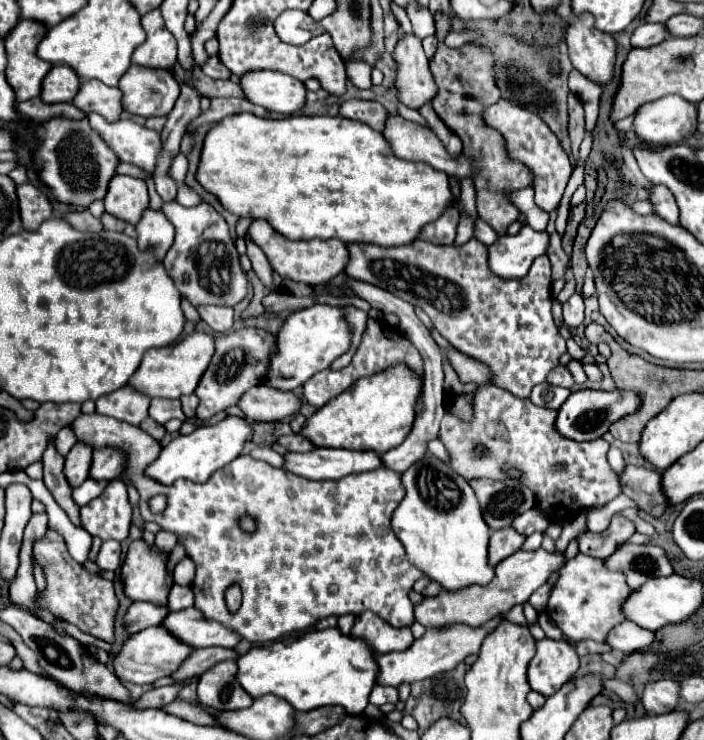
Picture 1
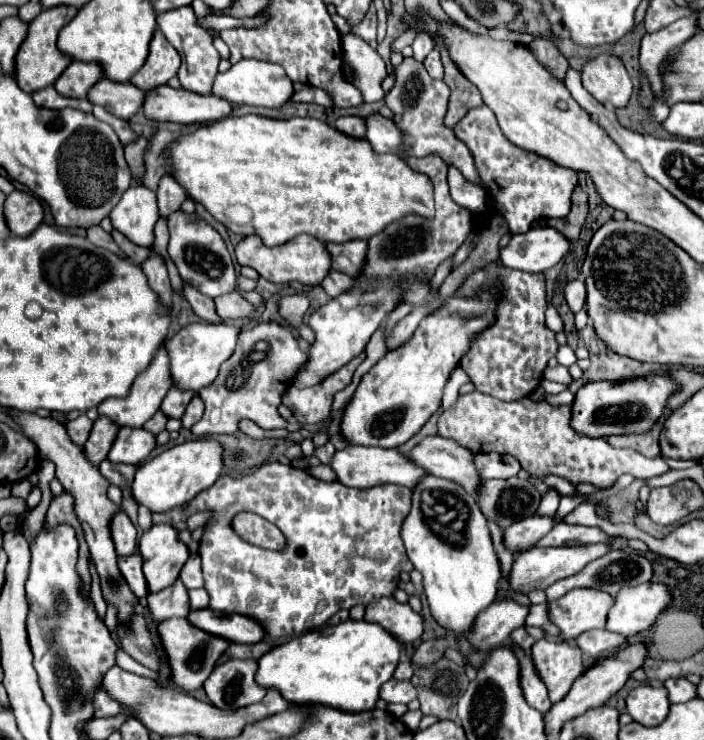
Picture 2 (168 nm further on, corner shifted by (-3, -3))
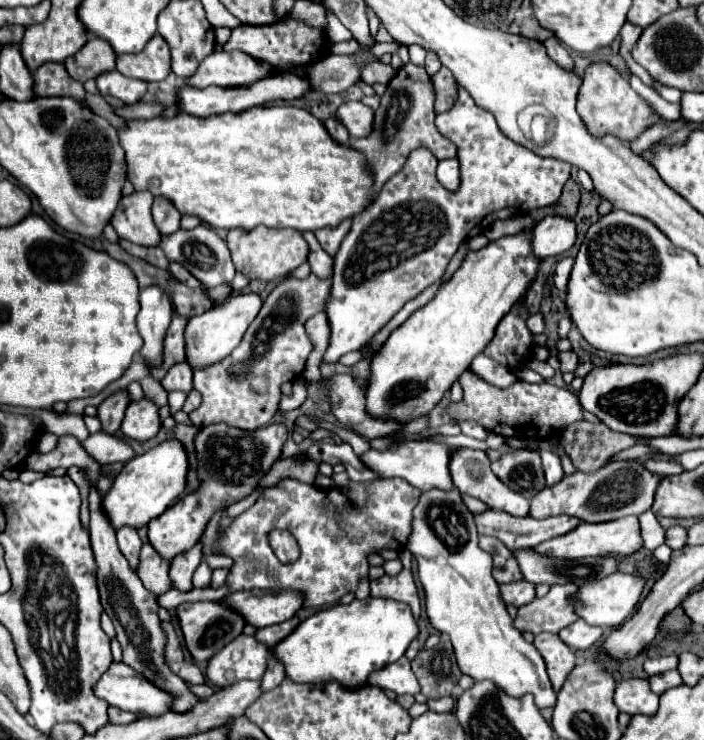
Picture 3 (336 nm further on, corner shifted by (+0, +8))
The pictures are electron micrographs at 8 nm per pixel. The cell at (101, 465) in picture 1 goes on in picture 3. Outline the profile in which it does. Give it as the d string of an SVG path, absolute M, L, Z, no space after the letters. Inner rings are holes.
M141 398L129 404L123 424L121 424L121 432L131 438L131 440L139 440L145 442L149 438L153 438L161 428L161 418L159 418L159 406L149 400L149 398Z

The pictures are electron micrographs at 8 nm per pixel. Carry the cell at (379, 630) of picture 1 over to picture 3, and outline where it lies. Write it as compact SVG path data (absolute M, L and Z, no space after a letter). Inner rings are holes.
M407 548L399 550L399 560L403 562L403 570L397 576L383 576L379 580L371 580L371 596L375 598L393 598L407 602L413 610L413 616L419 618L419 592L411 572L411 552Z

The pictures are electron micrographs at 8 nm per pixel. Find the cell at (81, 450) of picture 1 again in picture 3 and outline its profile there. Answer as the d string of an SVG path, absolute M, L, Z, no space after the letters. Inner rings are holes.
M119 390L115 394L111 394L101 406L99 406L99 414L97 418L103 424L103 432L107 434L115 434L121 426L121 420L125 416L125 410L129 406L129 392L127 390Z

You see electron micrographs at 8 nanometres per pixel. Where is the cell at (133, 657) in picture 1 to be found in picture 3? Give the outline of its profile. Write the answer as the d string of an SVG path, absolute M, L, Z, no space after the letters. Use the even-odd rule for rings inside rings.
M195 602L195 604L181 604L177 608L177 616L181 622L181 630L185 636L185 644L189 648L189 652L193 654L193 658L197 662L209 660L217 650L221 650L225 644L229 644L231 640L235 640L245 624L243 624L243 616L231 608L227 608L221 602Z

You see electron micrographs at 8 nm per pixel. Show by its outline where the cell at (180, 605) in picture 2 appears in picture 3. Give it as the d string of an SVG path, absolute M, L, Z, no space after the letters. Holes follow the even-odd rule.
M197 542L193 548L181 552L179 556L173 558L171 562L171 580L173 580L173 588L179 588L183 592L191 590L193 584L191 584L191 576L193 572L197 570L197 566L201 564L203 560L203 544Z

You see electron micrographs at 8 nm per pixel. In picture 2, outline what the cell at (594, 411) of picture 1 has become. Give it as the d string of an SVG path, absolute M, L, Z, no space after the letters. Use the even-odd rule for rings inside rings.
M638 377L630 381L594 381L578 389L572 403L570 425L578 435L586 437L610 437L610 435L628 435L644 433L664 411L668 395L676 391L676 383L664 377Z

